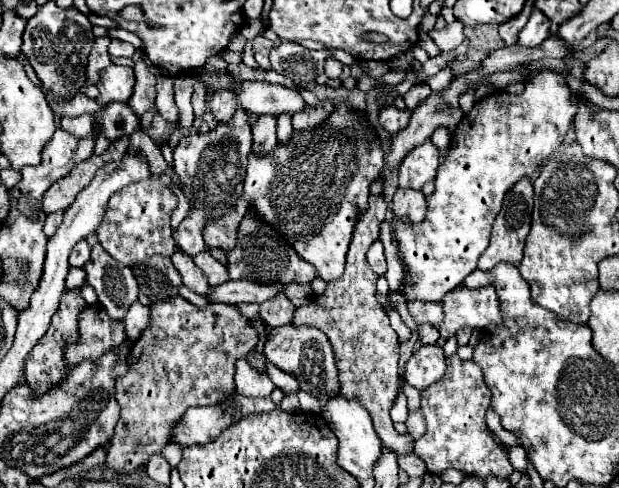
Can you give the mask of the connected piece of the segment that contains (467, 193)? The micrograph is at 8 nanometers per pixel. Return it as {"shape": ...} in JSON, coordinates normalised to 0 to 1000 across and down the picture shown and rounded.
{"shape":[[[924,123],[914,152],[892,143],[863,148],[850,164],[847,189],[785,197],[746,242],[730,279],[727,311],[708,344],[704,389],[688,406],[688,451],[679,463],[637,451],[637,492],[643,492],[662,553],[662,578],[653,578],[646,590],[653,607],[691,619],[711,615],[769,553],[775,520],[788,508],[795,455],[824,381],[843,361],[859,361],[866,340],[898,311],[937,217],[947,217],[953,230],[966,221],[947,197],[927,193],[918,172],[918,160],[947,172],[943,148],[947,131],[937,123]]]}

